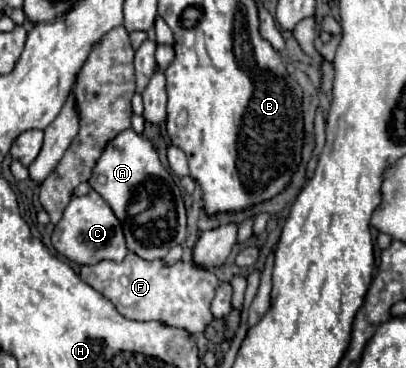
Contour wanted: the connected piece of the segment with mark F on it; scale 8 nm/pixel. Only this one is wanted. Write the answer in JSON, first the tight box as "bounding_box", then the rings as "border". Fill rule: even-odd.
{"bounding_box":[79,251,219,335],"border":[[[129,251],[119,263],[99,261],[97,265],[83,265],[79,269],[79,277],[103,293],[127,319],[161,321],[181,327],[191,335],[205,331],[205,327],[213,321],[209,303],[215,295],[219,279],[209,269],[193,265],[193,261],[177,261],[175,265],[167,265],[163,259],[145,261]]]}

